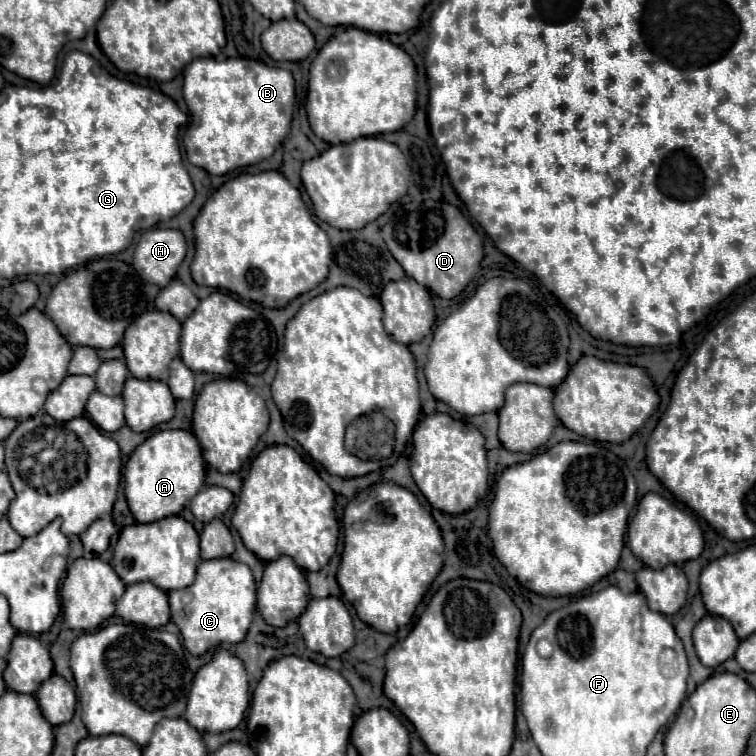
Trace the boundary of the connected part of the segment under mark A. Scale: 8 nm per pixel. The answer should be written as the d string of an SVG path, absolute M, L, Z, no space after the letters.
M157 431L131 453L123 477L125 497L137 523L153 523L161 517L177 515L203 487L205 461L201 457L201 447L189 431Z

